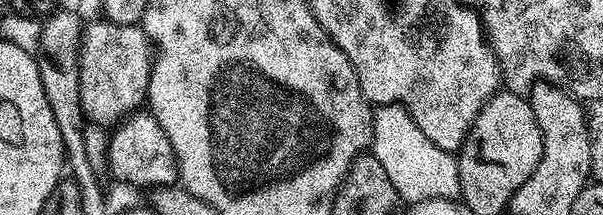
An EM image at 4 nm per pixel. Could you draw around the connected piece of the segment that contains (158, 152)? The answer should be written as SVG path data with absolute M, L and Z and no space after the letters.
M137 109L129 112L113 128L114 132L109 132L109 143L107 145L106 167L112 180L119 184L142 185L149 179L158 179L154 181L174 181L178 179L178 162L174 156L172 149L172 141L168 141L168 133L164 133L164 129L160 129L160 121L156 121L156 117L151 115L149 110Z

